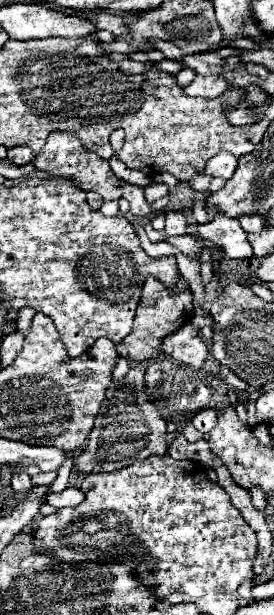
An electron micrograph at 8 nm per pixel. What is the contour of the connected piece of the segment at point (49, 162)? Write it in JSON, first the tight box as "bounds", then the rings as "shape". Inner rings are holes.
{"bounds":[32,131,152,217],"shape":[[[52,131],[46,139],[46,145],[44,149],[32,159],[32,165],[36,169],[42,169],[42,171],[50,171],[52,177],[72,177],[76,181],[76,185],[80,185],[80,189],[86,189],[86,191],[96,191],[104,197],[104,201],[112,201],[112,199],[128,199],[130,203],[130,209],[132,209],[132,215],[136,217],[146,217],[152,213],[152,209],[148,207],[146,199],[144,199],[144,187],[138,187],[138,185],[130,185],[122,179],[118,179],[108,161],[104,161],[102,157],[98,157],[94,151],[86,149],[82,145],[82,141],[76,139],[74,133],[70,131]]]}

